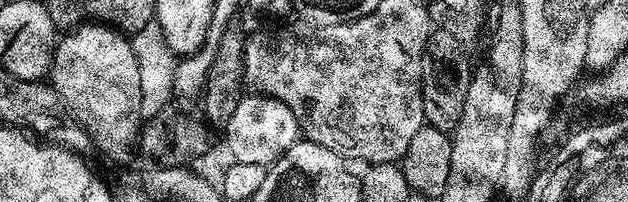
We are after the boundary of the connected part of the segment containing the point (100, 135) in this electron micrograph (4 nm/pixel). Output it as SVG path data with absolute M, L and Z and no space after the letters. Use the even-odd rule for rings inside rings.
M89 21L59 40L52 58L50 85L60 95L60 101L69 112L74 114L75 122L79 123L89 135L95 150L101 151L108 159L116 163L128 163L132 154L138 151L140 132L142 130L142 86L138 71L138 58L134 55L129 36L116 30L115 27L101 25Z

